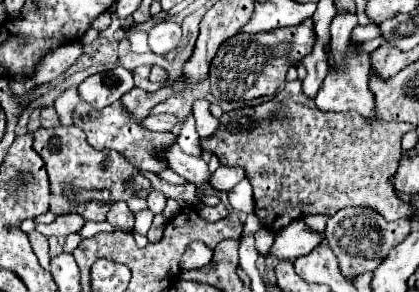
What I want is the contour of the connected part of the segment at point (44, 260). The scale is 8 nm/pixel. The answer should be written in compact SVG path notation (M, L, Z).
M30 232L30 242L32 242L32 248L40 260L40 264L46 268L46 272L50 272L50 256L48 256L48 238L42 236L40 232Z

